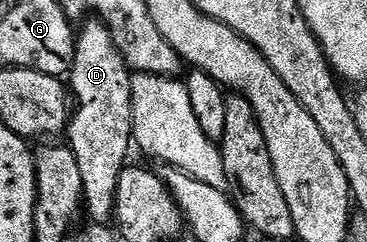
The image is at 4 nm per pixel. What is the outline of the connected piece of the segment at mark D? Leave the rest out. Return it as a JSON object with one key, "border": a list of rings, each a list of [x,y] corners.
{"border":[[[88,18],[75,36],[75,56],[69,72],[73,110],[69,115],[65,139],[73,157],[77,157],[81,172],[85,215],[95,223],[110,224],[114,220],[117,181],[124,167],[128,166],[127,154],[133,151],[132,74],[131,68],[113,45],[109,29],[98,19]]]}

